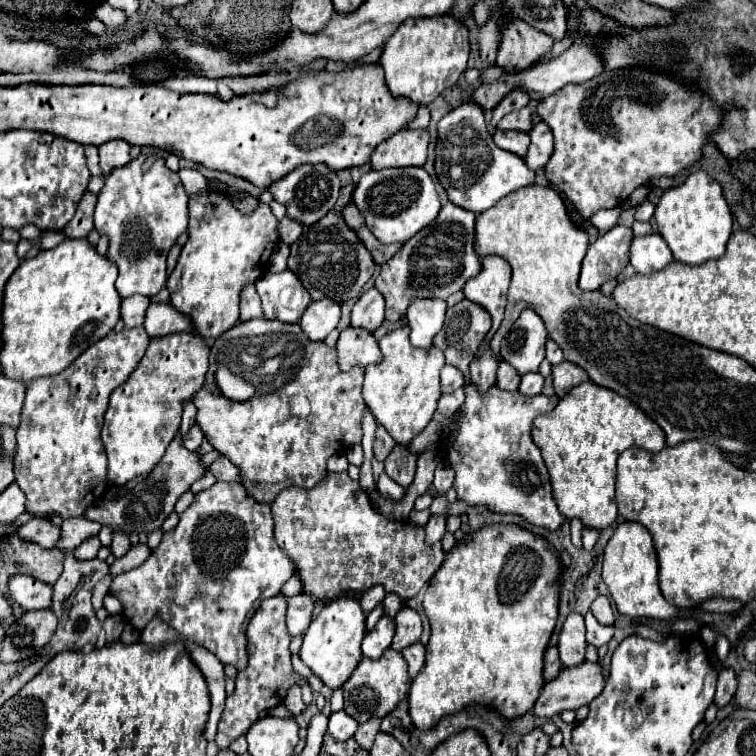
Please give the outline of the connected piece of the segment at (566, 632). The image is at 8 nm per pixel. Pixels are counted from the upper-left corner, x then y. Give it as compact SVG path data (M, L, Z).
M570 615L560 631L560 659L564 667L578 667L586 661L586 639L584 639L584 617L582 615Z

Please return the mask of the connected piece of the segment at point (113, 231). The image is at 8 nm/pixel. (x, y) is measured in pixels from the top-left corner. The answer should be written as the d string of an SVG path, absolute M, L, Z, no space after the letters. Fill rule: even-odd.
M140 155L132 159L122 169L112 169L110 175L104 177L104 187L98 193L94 223L100 235L110 237L108 257L118 265L118 279L116 289L122 297L130 295L146 295L154 297L164 285L166 285L166 255L170 247L176 243L176 239L186 231L188 227L188 195L182 187L182 181L178 173L170 171L166 167L164 157L160 155Z

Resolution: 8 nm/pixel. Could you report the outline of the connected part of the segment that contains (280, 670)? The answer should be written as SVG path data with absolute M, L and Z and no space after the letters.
M276 595L272 599L262 601L262 605L258 607L248 625L248 667L244 671L238 671L236 689L226 699L226 707L216 735L216 743L220 749L226 749L234 739L244 735L258 719L260 711L278 707L284 701L290 687L300 685L304 703L307 706L312 703L312 689L308 685L308 679L300 677L292 667L292 653L290 653L292 639L286 629L286 601L288 601L286 595Z

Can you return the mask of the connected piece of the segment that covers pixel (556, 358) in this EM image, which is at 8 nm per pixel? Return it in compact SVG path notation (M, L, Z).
M552 339L546 343L546 359L548 359L552 365L556 365L556 363L560 363L560 361L564 359L562 349L560 349Z

